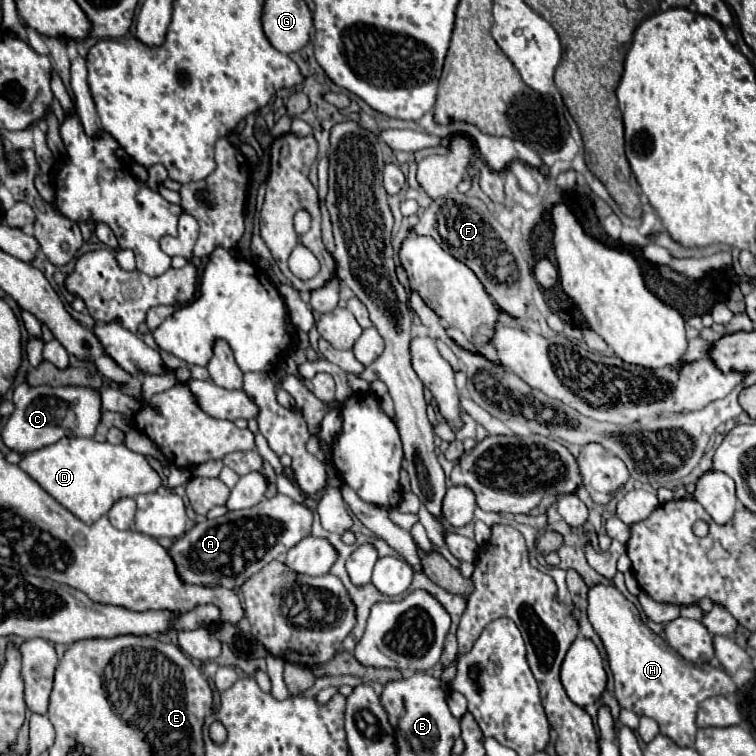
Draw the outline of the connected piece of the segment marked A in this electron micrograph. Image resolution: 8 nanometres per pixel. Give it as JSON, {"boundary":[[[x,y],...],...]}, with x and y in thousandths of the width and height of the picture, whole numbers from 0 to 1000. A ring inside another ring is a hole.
{"boundary":[[[366,653],[361,659],[351,659],[335,672],[300,677],[292,685],[258,693],[250,704],[226,720],[224,735],[229,738],[242,772],[276,778],[295,775],[311,780],[358,741],[372,738],[396,714],[409,709],[411,690],[414,677],[409,672],[390,667],[390,661],[382,656]]]}

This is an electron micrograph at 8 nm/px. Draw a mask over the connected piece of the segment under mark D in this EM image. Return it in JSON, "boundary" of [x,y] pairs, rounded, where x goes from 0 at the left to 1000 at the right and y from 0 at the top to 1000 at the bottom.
{"boundary":[[[81,579],[67,590],[36,598],[25,619],[112,693],[128,690],[160,659],[179,659],[181,653],[213,646],[213,632],[192,603],[173,598],[165,587],[149,590],[144,585],[126,585],[123,579]]]}

